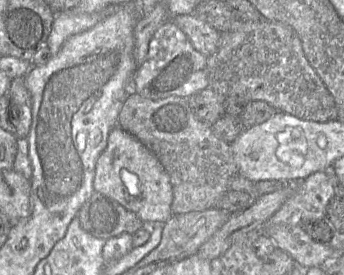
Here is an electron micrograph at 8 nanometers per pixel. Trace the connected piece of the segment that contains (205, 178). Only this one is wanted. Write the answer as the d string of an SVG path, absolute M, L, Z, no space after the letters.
M130 92L120 111L118 125L152 151L168 172L173 187L174 197L171 208L174 215L214 208L220 198L230 190L230 180L238 174L231 144L214 134L212 124L206 124L194 115L188 98L170 96L151 100L136 92Z

